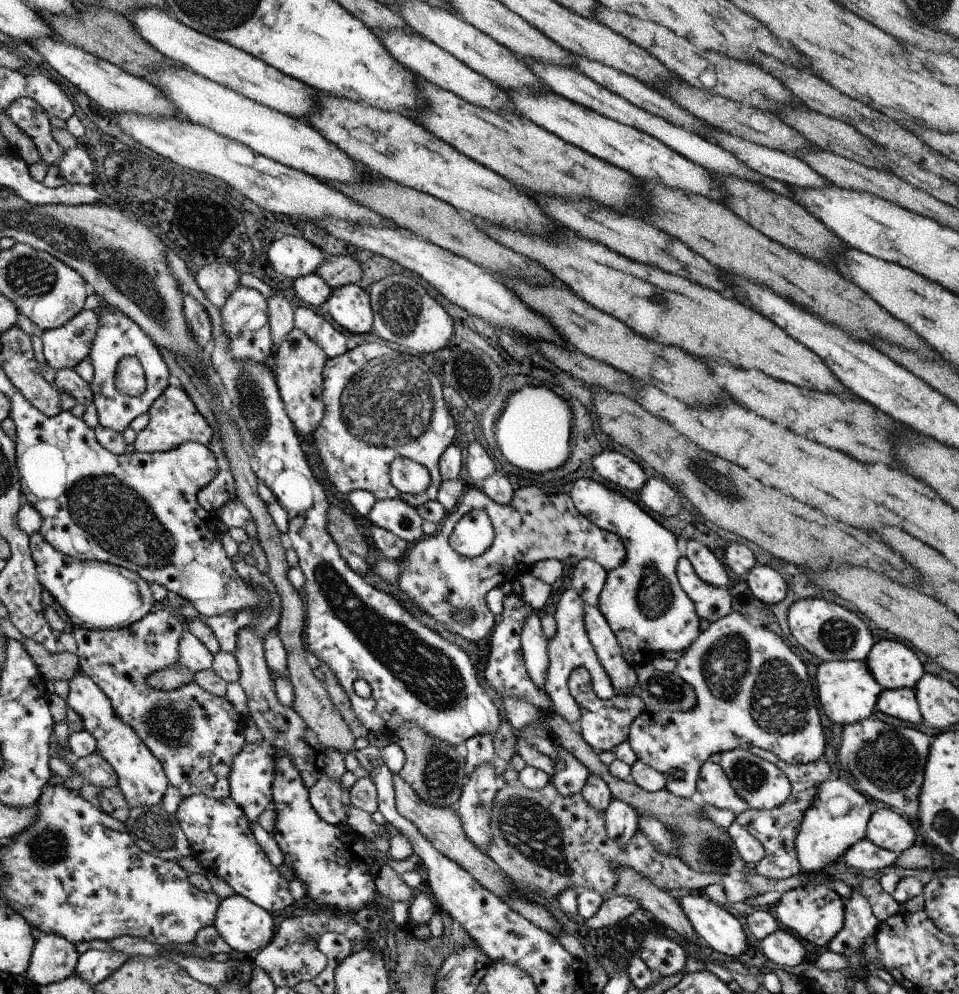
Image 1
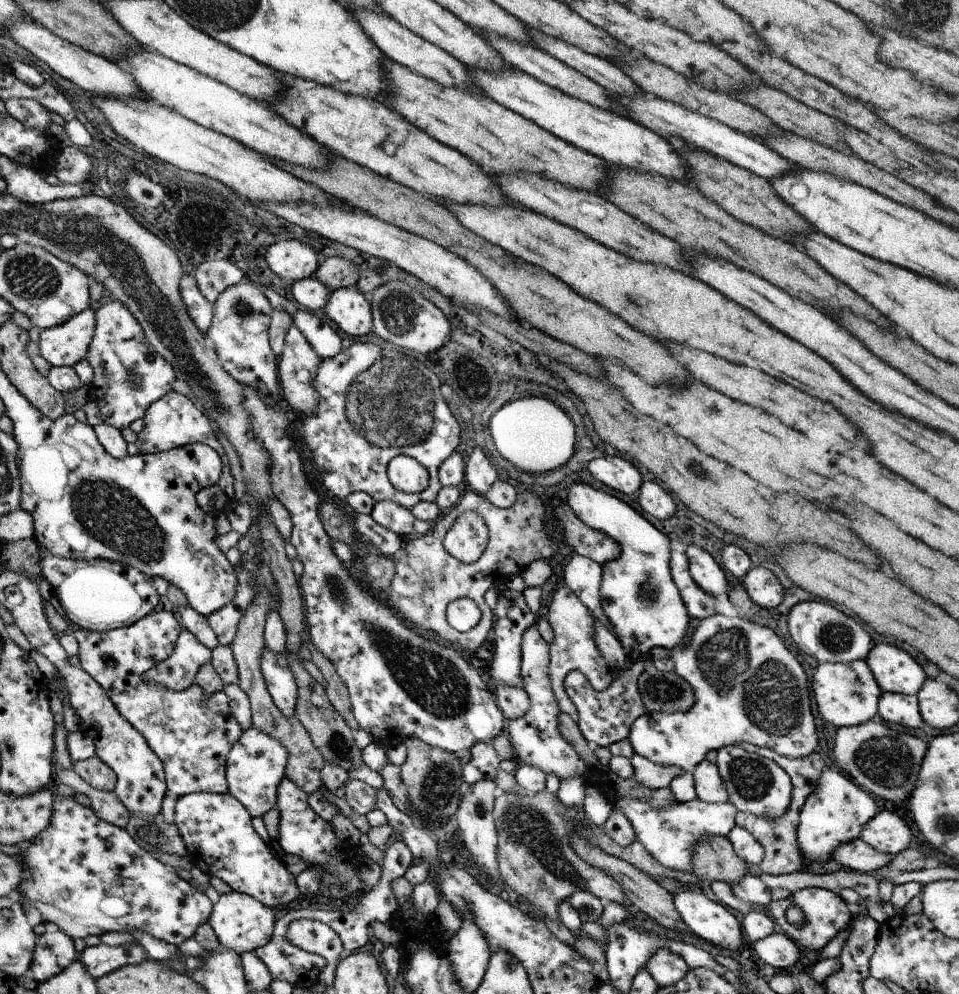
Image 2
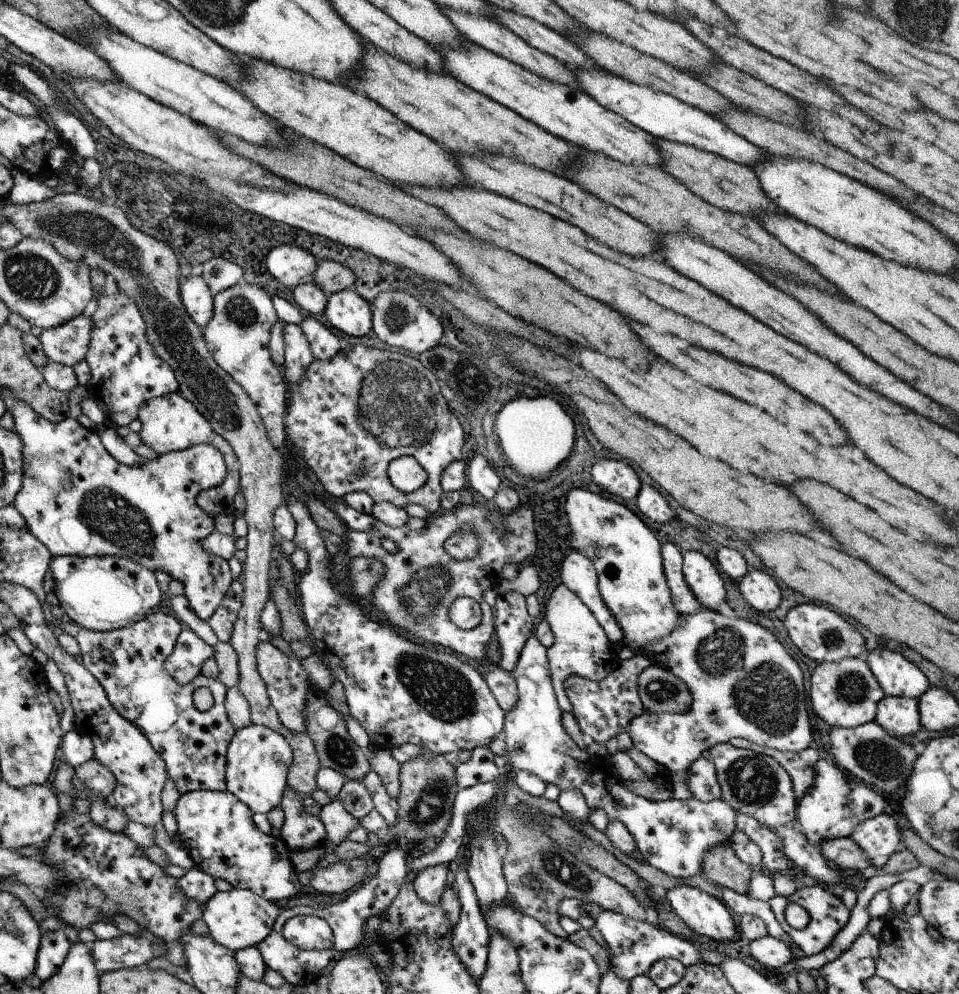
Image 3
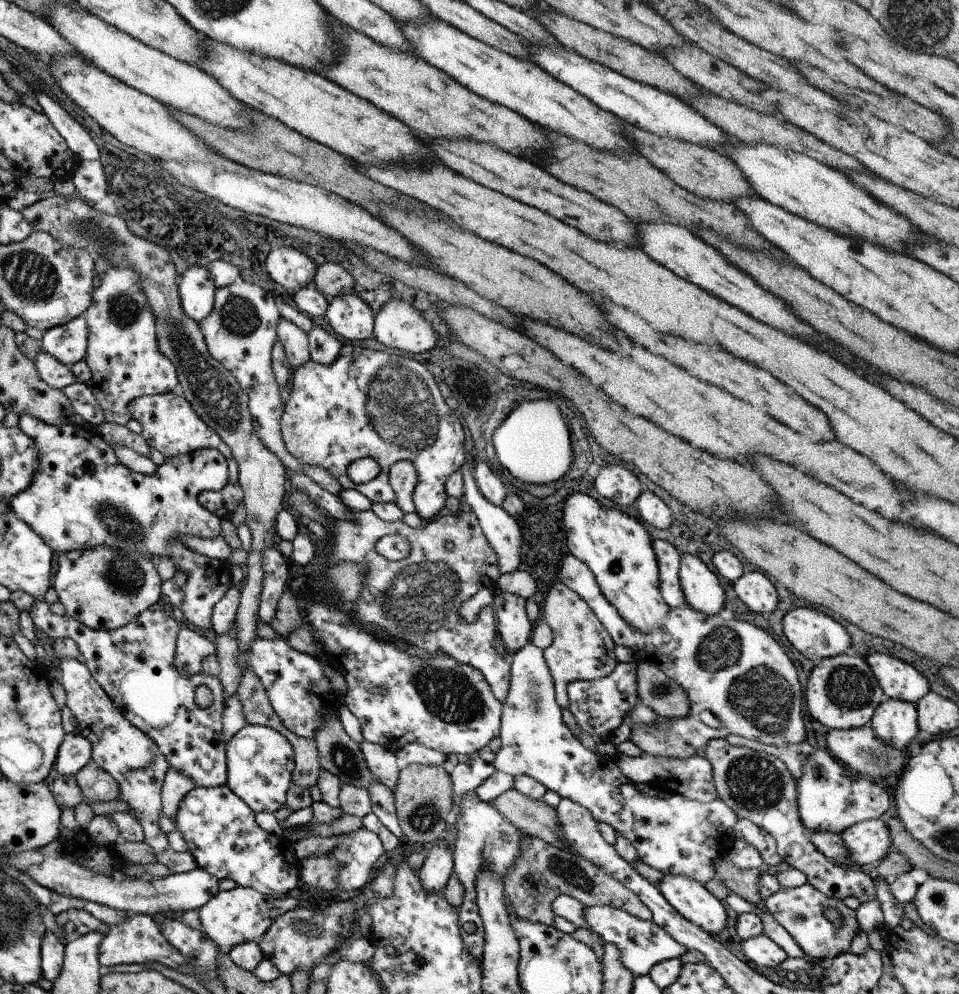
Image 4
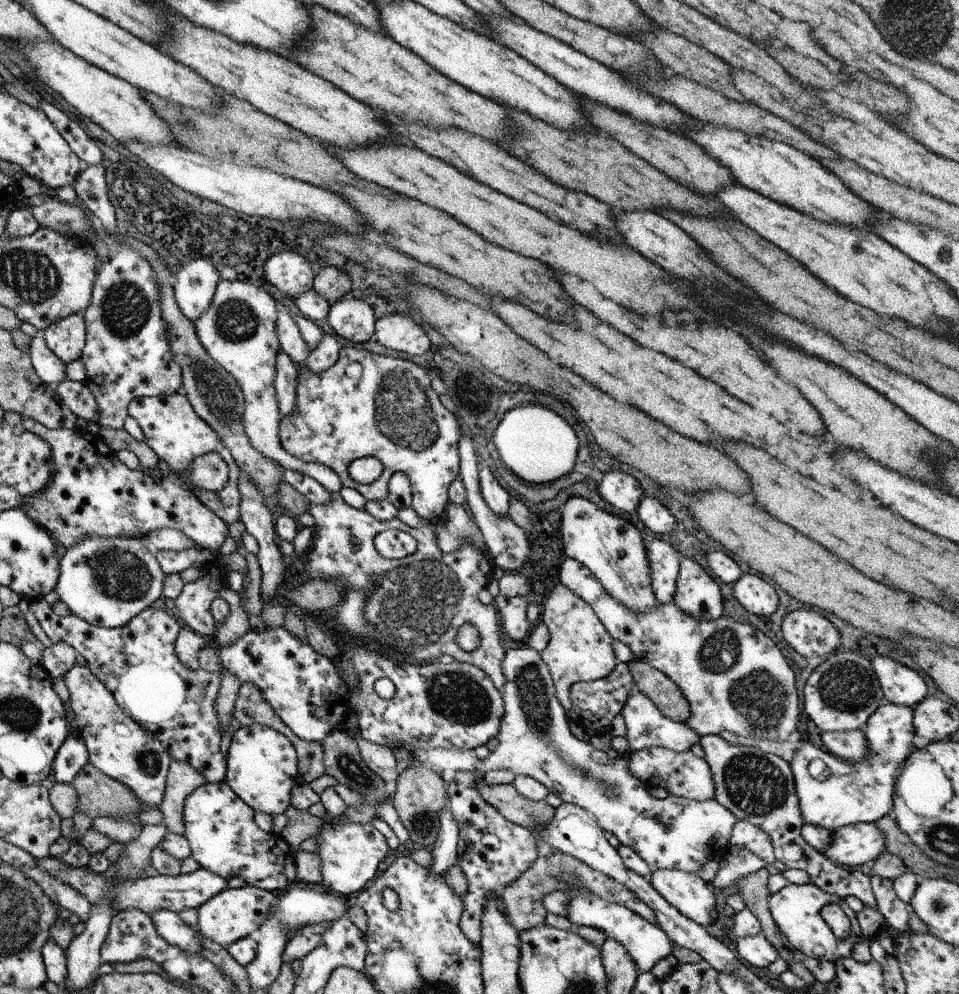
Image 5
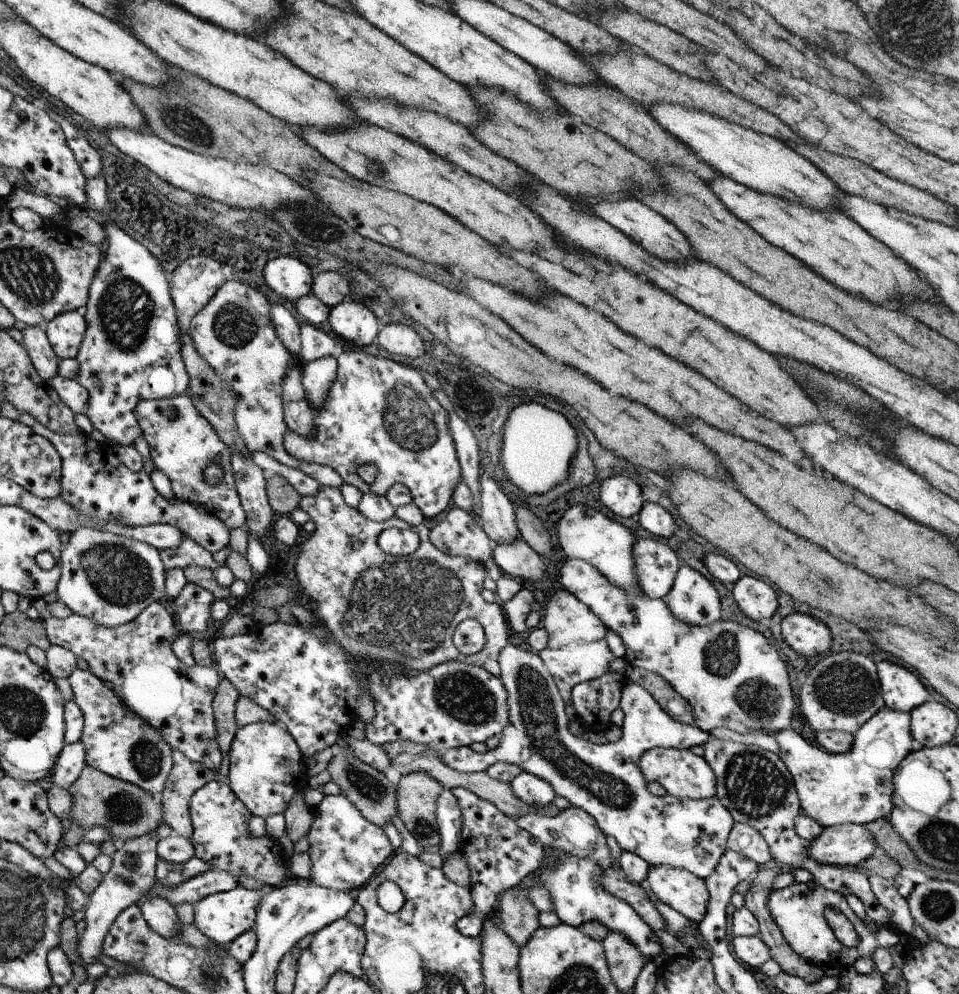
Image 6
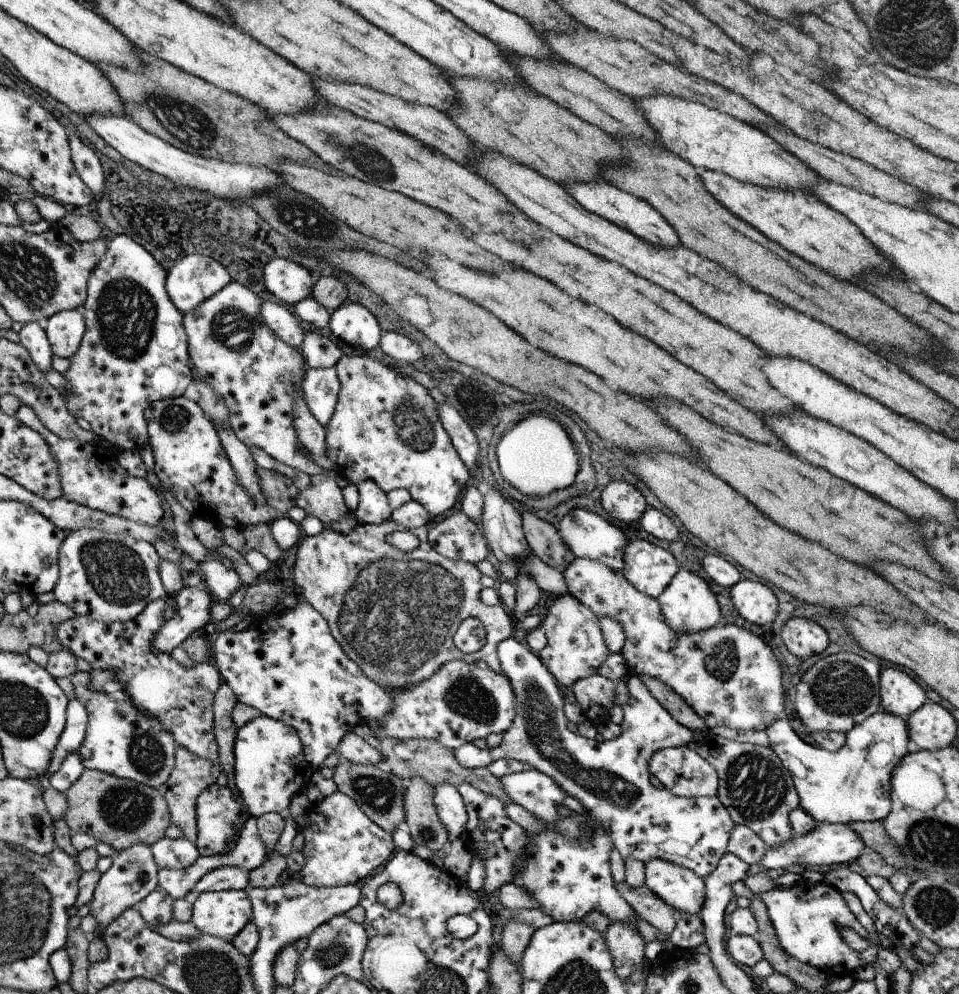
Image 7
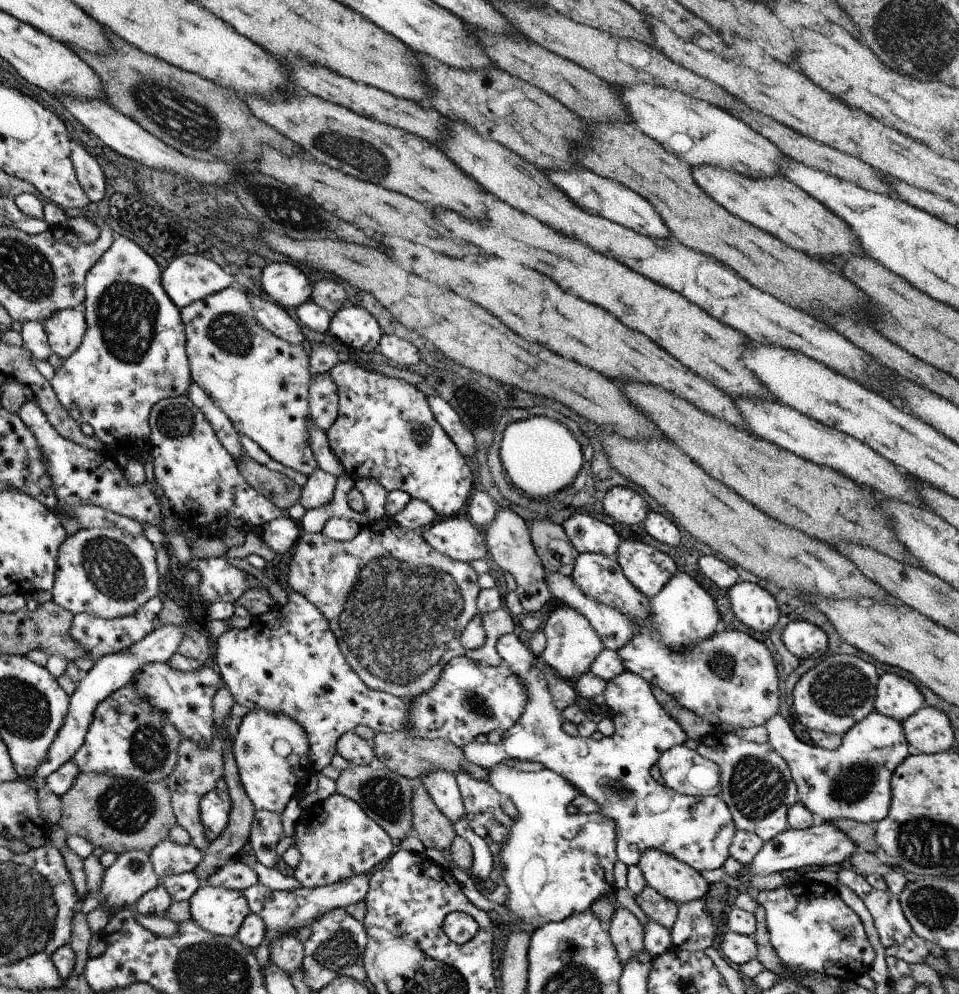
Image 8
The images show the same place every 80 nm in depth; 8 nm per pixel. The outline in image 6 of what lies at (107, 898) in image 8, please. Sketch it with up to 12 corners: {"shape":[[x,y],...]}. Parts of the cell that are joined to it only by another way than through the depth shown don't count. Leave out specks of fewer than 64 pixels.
{"shape":[[152,831],[127,840],[84,907],[77,944],[98,962],[125,908],[144,900],[159,861]]}

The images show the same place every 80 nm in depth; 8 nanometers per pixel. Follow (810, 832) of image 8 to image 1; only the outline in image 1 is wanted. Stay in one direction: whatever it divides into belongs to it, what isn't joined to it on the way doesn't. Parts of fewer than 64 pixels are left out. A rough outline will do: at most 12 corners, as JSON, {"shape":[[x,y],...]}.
{"shape":[[876,806],[866,839],[897,853],[922,840],[917,826]]}

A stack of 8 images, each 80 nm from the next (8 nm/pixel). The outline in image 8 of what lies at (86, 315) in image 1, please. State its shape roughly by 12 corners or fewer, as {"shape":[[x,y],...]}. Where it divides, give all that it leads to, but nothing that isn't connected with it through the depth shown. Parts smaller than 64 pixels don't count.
{"shape":[[64,309],[43,321],[51,353],[62,359],[84,342],[85,314]]}

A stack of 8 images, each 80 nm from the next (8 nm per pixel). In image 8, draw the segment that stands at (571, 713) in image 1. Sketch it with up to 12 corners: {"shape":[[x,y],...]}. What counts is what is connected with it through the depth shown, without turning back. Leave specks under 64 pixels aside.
{"shape":[[559,603],[544,622],[541,663],[572,683],[605,646]]}

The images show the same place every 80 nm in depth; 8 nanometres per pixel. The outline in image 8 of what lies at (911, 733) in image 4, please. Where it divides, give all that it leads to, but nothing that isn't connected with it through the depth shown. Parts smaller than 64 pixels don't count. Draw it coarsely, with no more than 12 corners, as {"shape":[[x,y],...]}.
{"shape":[[875,710],[833,751],[778,713],[770,746],[818,821],[877,824],[910,755],[900,721]]}

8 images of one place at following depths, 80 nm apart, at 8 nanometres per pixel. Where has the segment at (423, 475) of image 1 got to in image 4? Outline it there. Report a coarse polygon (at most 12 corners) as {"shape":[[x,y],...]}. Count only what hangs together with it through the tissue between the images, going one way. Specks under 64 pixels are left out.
{"shape":[[410,461],[394,463],[389,483],[405,514],[416,513],[412,495],[419,474]]}

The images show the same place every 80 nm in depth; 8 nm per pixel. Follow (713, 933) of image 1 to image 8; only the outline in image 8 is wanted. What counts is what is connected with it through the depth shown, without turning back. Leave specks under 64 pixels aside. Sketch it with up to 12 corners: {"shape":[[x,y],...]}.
{"shape":[[658,848],[637,866],[678,905],[710,890],[694,868]]}

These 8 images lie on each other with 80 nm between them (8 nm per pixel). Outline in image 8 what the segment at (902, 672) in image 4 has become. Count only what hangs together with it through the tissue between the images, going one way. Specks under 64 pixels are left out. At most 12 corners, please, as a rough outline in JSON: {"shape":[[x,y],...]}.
{"shape":[[880,673],[876,712],[902,722],[924,706],[914,682]]}

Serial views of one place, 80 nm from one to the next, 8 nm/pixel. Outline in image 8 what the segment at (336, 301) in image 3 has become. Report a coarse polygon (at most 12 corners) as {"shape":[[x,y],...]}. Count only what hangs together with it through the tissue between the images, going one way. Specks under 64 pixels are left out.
{"shape":[[346,304],[331,316],[328,333],[352,350],[378,349],[377,317]]}

